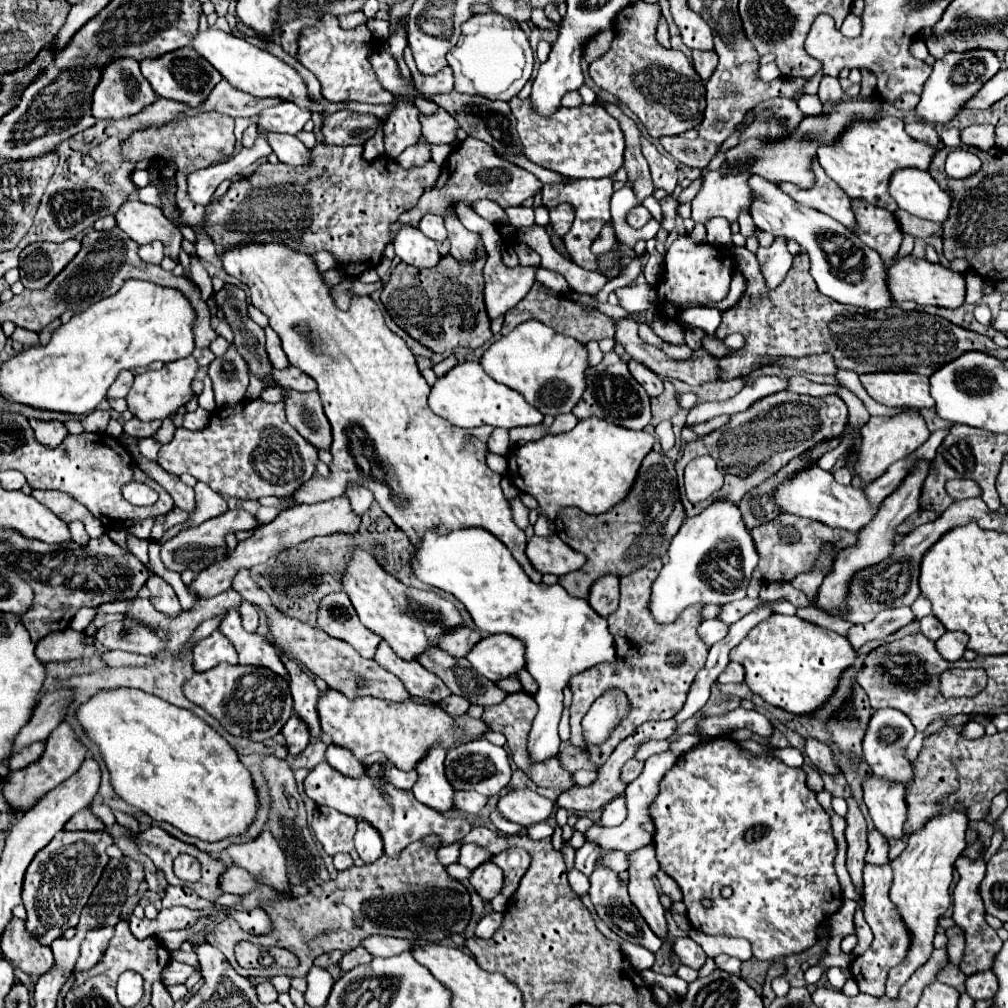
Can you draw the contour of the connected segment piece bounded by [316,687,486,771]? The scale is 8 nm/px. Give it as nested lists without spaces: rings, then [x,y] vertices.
[[[330,687],[326,693],[320,693],[320,701],[316,709],[318,709],[322,733],[330,739],[332,745],[340,745],[352,751],[354,757],[360,761],[364,761],[370,753],[380,751],[388,757],[392,765],[396,765],[402,771],[414,769],[434,741],[442,741],[444,747],[450,749],[454,745],[466,743],[468,739],[476,739],[486,731],[482,719],[470,719],[466,715],[454,719],[446,715],[440,707],[418,705],[412,701],[402,701],[400,705],[396,705],[374,697],[348,699],[340,695],[340,691],[334,691]]]

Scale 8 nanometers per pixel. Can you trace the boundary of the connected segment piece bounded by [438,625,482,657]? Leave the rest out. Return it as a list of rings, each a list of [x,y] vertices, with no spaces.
[[[462,625],[460,629],[452,629],[452,633],[446,633],[444,637],[440,637],[440,645],[438,647],[448,651],[454,657],[464,657],[470,651],[470,647],[474,643],[478,643],[480,639],[482,639],[482,633],[472,631],[472,629]]]

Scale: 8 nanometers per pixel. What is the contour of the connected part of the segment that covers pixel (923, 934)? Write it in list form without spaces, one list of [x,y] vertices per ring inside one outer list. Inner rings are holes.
[[[958,805],[952,809],[942,809],[938,817],[928,819],[916,833],[910,833],[906,839],[906,849],[900,857],[892,861],[894,871],[894,883],[890,889],[890,899],[896,903],[900,915],[904,917],[910,933],[912,933],[912,947],[908,951],[908,957],[890,969],[888,981],[886,981],[886,997],[896,999],[900,993],[900,987],[910,979],[910,975],[928,961],[932,953],[932,939],[936,935],[938,917],[946,913],[950,905],[950,883],[952,883],[952,871],[956,859],[962,855],[966,843],[964,835],[968,829],[968,811]]]

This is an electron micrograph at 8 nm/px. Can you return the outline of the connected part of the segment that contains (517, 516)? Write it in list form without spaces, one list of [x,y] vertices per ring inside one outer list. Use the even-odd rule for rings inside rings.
[[[519,495],[509,500],[513,510],[513,519],[517,527],[524,530],[529,525],[529,509],[520,501]]]

